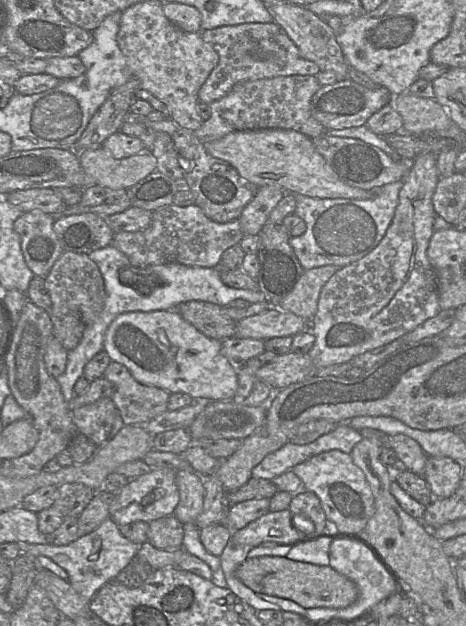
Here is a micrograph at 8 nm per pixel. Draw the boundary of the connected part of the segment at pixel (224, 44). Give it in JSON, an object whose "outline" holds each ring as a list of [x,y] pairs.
{"outline":[[[275,22],[221,26],[202,30],[200,34],[219,56],[218,64],[198,92],[198,99],[206,104],[222,98],[241,81],[291,75],[316,76],[320,72],[316,63],[300,55],[295,43]]]}

